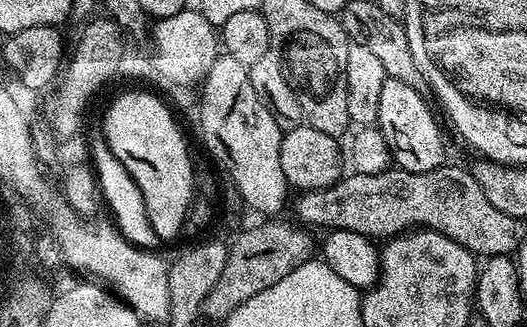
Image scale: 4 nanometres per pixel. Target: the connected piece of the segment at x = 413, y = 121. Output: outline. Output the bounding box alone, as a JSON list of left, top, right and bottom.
[376,79,445,173]

